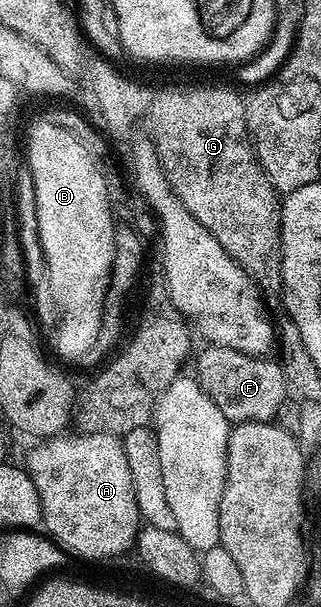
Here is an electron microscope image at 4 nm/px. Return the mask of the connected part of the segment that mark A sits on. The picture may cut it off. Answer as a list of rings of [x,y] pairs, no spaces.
[[[116,434],[76,435],[57,436],[36,445],[25,468],[38,490],[44,531],[63,538],[83,554],[107,556],[127,546],[141,524],[129,460]]]

